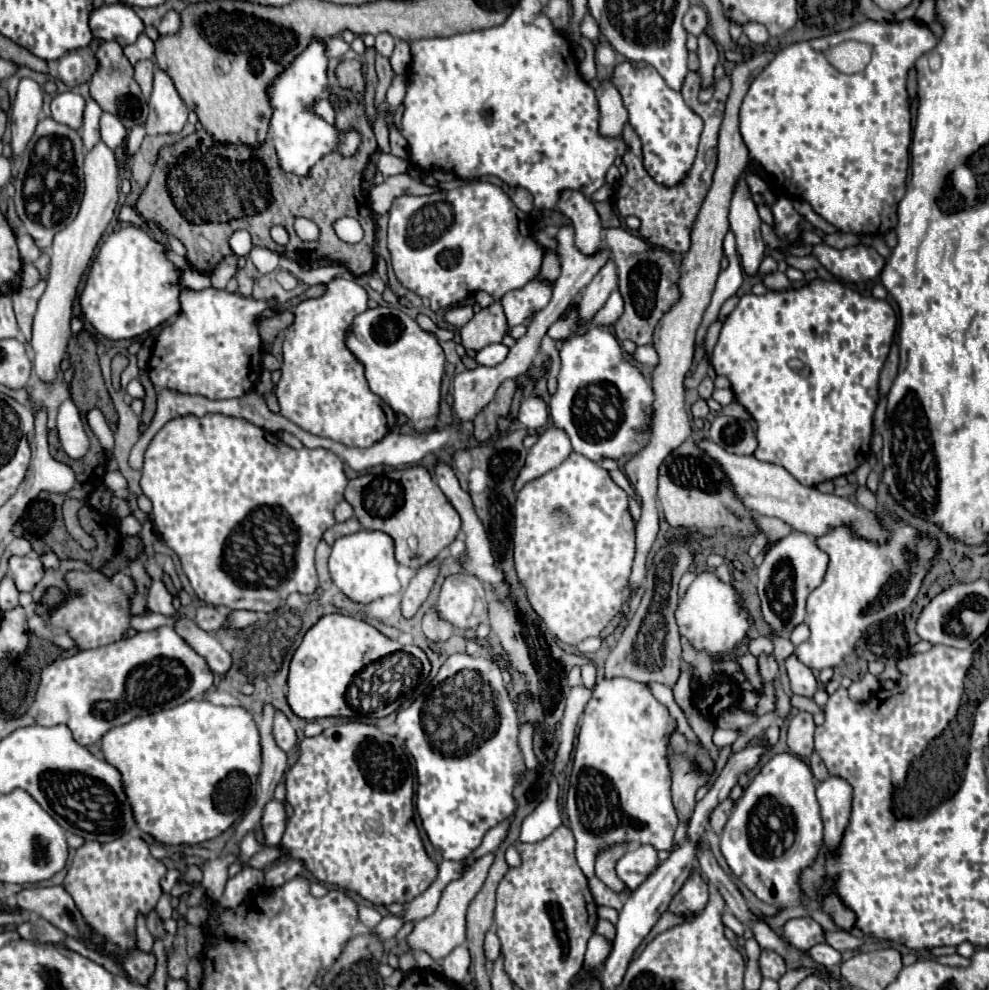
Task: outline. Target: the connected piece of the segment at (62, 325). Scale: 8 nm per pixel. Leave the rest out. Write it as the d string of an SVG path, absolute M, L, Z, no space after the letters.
M98 141L84 159L84 197L80 203L80 211L76 219L54 237L52 245L52 265L48 275L48 287L38 301L38 311L34 315L34 331L32 331L32 349L34 349L34 367L42 381L54 381L60 361L66 357L66 345L70 339L70 321L72 321L72 303L76 297L76 287L82 279L84 269L88 267L94 249L108 227L108 223L116 215L118 207L118 165L114 151L104 143Z

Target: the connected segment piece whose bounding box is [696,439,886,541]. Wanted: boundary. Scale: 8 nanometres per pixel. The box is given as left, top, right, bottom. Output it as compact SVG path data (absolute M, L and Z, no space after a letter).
M700 439L696 445L712 461L716 461L720 465L720 469L726 473L736 497L750 511L756 511L756 513L768 515L768 517L776 517L776 519L788 523L794 531L802 531L802 533L808 533L808 535L814 535L814 537L820 537L822 533L828 533L830 529L834 529L838 525L844 525L844 523L850 523L860 537L870 537L870 539L880 541L886 535L886 529L882 529L878 525L878 519L872 511L856 507L854 503L850 503L844 497L836 497L836 495L830 495L830 493L820 493L816 487L804 487L782 467L762 463L756 457L730 455L710 439Z

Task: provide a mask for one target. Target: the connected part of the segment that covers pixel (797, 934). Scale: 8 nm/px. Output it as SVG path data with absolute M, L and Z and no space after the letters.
M802 917L802 919L790 919L782 927L782 935L786 941L790 941L798 949L810 949L816 943L824 941L824 929L812 919L812 917Z

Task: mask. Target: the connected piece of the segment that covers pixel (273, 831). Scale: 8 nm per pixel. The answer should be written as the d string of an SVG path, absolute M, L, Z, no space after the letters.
M268 801L260 819L260 829L264 835L264 845L272 847L278 845L282 839L282 833L286 829L286 811L284 805L278 801Z

